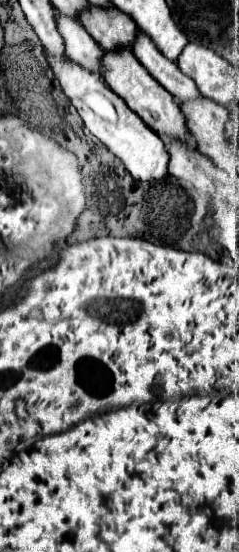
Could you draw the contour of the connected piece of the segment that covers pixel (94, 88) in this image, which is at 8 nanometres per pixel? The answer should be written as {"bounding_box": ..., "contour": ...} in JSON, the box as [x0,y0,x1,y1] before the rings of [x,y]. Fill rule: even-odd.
{"bounding_box":[44,51,168,181],"contour":[[[44,51],[44,55],[46,55],[56,79],[60,81],[62,91],[66,93],[66,97],[72,101],[78,115],[82,117],[86,129],[94,137],[98,137],[126,165],[126,169],[134,175],[134,179],[136,181],[164,179],[168,175],[168,151],[166,151],[162,139],[158,135],[154,135],[154,131],[150,131],[150,127],[146,127],[146,123],[142,123],[142,119],[138,119],[138,115],[134,115],[134,111],[130,111],[130,107],[126,107],[124,99],[118,97],[102,81],[100,75],[84,71],[84,67],[80,63],[74,63],[72,59],[50,57],[46,51]]]}

